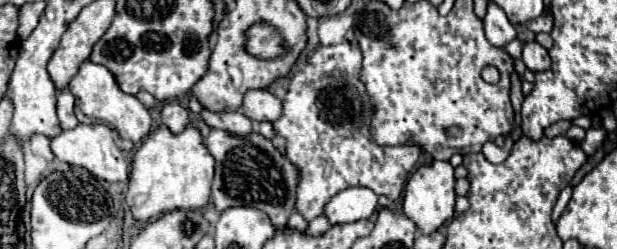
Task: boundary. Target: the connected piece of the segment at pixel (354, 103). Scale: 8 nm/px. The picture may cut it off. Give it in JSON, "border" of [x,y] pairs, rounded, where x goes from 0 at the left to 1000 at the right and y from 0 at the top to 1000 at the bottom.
{"border":[[[558,165],[548,181],[515,181],[502,221],[499,253],[486,269],[470,317],[467,373],[457,406],[457,470],[441,502],[444,518],[464,550],[464,614],[467,639],[486,679],[486,743],[483,743],[483,807],[480,839],[496,880],[506,888],[525,855],[525,823],[554,759],[587,743],[603,759],[609,783],[626,783],[642,807],[652,775],[655,727],[665,687],[677,655],[681,590],[665,582],[613,582],[603,550],[603,462],[606,422],[593,373],[593,341],[583,317],[587,285],[587,213],[583,189],[571,165]]]}

